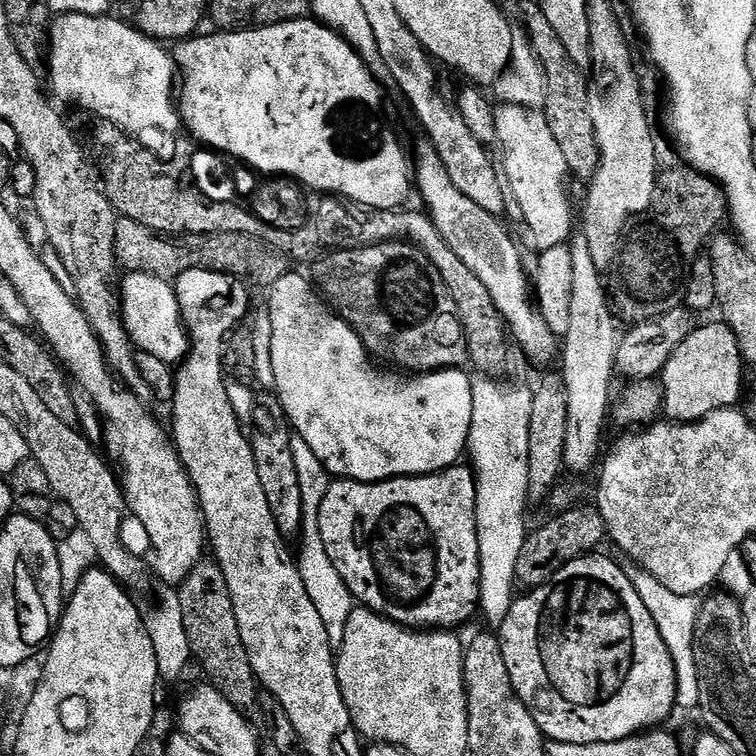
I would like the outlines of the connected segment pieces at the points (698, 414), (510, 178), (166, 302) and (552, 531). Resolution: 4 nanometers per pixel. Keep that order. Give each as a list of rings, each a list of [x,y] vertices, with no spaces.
[[[723,322],[704,324],[701,328],[700,325],[693,327],[686,342],[682,342],[682,346],[678,346],[678,350],[674,350],[674,354],[670,354],[670,362],[666,362],[664,371],[658,377],[658,383],[664,389],[663,415],[669,421],[677,424],[692,424],[720,408],[737,407],[741,403],[742,393],[745,391],[744,371],[746,371],[744,355],[740,352],[738,338],[734,338],[734,330],[730,330],[728,325]]]
[[[503,102],[495,105],[493,111],[496,144],[502,152],[502,174],[511,197],[518,202],[537,249],[543,251],[565,245],[574,232],[572,206],[564,182],[570,171],[546,118],[539,111]]]
[[[128,272],[125,277],[125,280],[123,277],[118,284],[118,299],[120,316],[133,345],[139,351],[154,354],[154,358],[162,358],[162,362],[173,366],[187,360],[190,341],[188,329],[184,326],[182,310],[178,306],[175,287],[154,274]]]
[[[573,506],[561,511],[553,520],[546,521],[541,528],[536,528],[533,532],[531,529],[525,535],[522,554],[518,554],[518,566],[516,567],[516,582],[521,589],[531,590],[542,587],[558,570],[562,570],[580,556],[595,553],[599,549],[596,547],[606,540],[604,519],[599,508],[580,507]]]

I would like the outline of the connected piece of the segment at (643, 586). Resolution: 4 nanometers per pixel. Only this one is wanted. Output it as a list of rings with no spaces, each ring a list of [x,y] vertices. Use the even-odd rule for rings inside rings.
[[[617,551],[614,559],[621,570],[630,578],[634,590],[638,590],[638,598],[646,602],[646,610],[650,610],[650,618],[654,618],[654,626],[658,626],[658,634],[662,634],[662,642],[666,642],[666,650],[674,662],[676,671],[676,702],[682,709],[700,707],[700,691],[698,690],[698,670],[694,666],[694,626],[698,622],[698,610],[701,601],[694,596],[674,594],[674,590],[666,590],[658,578],[654,578],[640,565],[635,564],[625,552]]]

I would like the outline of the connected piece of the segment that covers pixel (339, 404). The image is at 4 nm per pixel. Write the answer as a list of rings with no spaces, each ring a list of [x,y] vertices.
[[[290,270],[267,289],[270,358],[274,362],[276,383],[274,395],[286,410],[293,433],[301,436],[306,446],[318,454],[318,462],[322,462],[333,477],[363,484],[393,480],[396,476],[426,476],[453,467],[468,447],[474,414],[473,377],[460,368],[401,374],[377,366],[356,331],[328,307],[313,281],[304,276]]]

